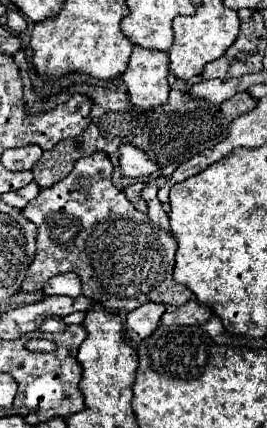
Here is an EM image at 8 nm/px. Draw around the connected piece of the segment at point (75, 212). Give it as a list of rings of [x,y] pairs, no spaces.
[[[94,152],[80,158],[64,180],[50,188],[42,188],[40,194],[32,202],[28,202],[22,214],[38,226],[38,250],[22,282],[22,292],[44,290],[46,282],[52,276],[74,272],[82,280],[82,294],[88,298],[96,298],[96,302],[100,302],[108,310],[130,312],[132,308],[146,302],[180,306],[192,298],[192,292],[172,278],[174,254],[178,248],[176,238],[172,234],[166,234],[164,230],[156,230],[148,216],[136,210],[122,190],[112,186],[112,162],[104,152]]]

